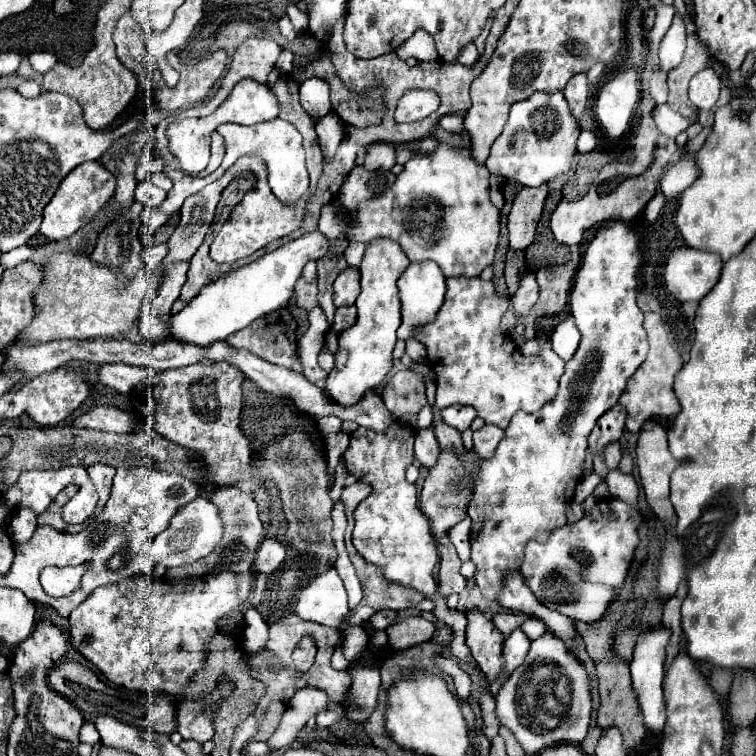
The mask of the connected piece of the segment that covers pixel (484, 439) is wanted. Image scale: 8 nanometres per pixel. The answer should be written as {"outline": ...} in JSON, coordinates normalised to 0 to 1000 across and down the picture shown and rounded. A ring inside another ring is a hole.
{"outline":[[[640,561],[635,569],[627,569],[627,595],[638,606],[648,606],[664,579],[667,579],[667,569],[661,569],[659,563]]]}

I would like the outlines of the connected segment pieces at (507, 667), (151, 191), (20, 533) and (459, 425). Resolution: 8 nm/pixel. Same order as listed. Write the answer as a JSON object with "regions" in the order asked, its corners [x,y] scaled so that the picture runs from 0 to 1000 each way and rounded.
{"regions":[[[[680,833],[664,854],[664,870],[667,870],[667,884],[661,889],[661,894],[656,894],[656,899],[648,902],[648,918],[659,918],[659,913],[664,910],[664,905],[672,899],[672,894],[693,876],[696,862],[701,857],[701,847],[696,844],[696,839],[690,833]]],[[[193,238],[193,241],[183,241],[180,243],[177,262],[185,265],[190,272],[209,272],[220,262],[220,254],[214,249],[204,246],[198,238]]],[[[24,672],[13,690],[13,698],[11,698],[13,714],[16,717],[40,714],[40,709],[48,701],[48,685],[50,685],[48,677],[40,677],[40,672]]],[[[598,534],[585,542],[585,556],[590,556],[590,561],[603,566],[606,571],[614,571],[616,566],[622,566],[627,553],[630,553],[627,540],[611,537],[611,534]]]]}

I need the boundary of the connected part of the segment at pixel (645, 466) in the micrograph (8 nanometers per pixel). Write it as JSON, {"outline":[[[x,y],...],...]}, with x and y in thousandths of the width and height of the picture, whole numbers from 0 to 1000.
{"outline":[[[854,558],[847,569],[847,579],[844,579],[844,593],[841,593],[841,601],[844,601],[844,616],[847,616],[847,632],[849,632],[849,643],[852,643],[852,651],[854,651],[854,661],[860,667],[860,672],[868,677],[868,683],[878,690],[878,696],[892,696],[892,672],[886,667],[886,627],[889,622],[897,616],[897,608],[886,601],[884,595],[884,582],[881,582],[881,566],[870,558]]]}

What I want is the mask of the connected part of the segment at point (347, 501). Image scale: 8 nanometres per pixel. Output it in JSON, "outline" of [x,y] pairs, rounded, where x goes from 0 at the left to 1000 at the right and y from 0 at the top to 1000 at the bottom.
{"outline":[[[468,638],[468,640],[463,640],[463,643],[458,643],[458,646],[452,648],[450,664],[455,664],[458,677],[468,677],[468,672],[471,672],[489,651],[492,651],[489,640],[484,640],[484,638]]]}

